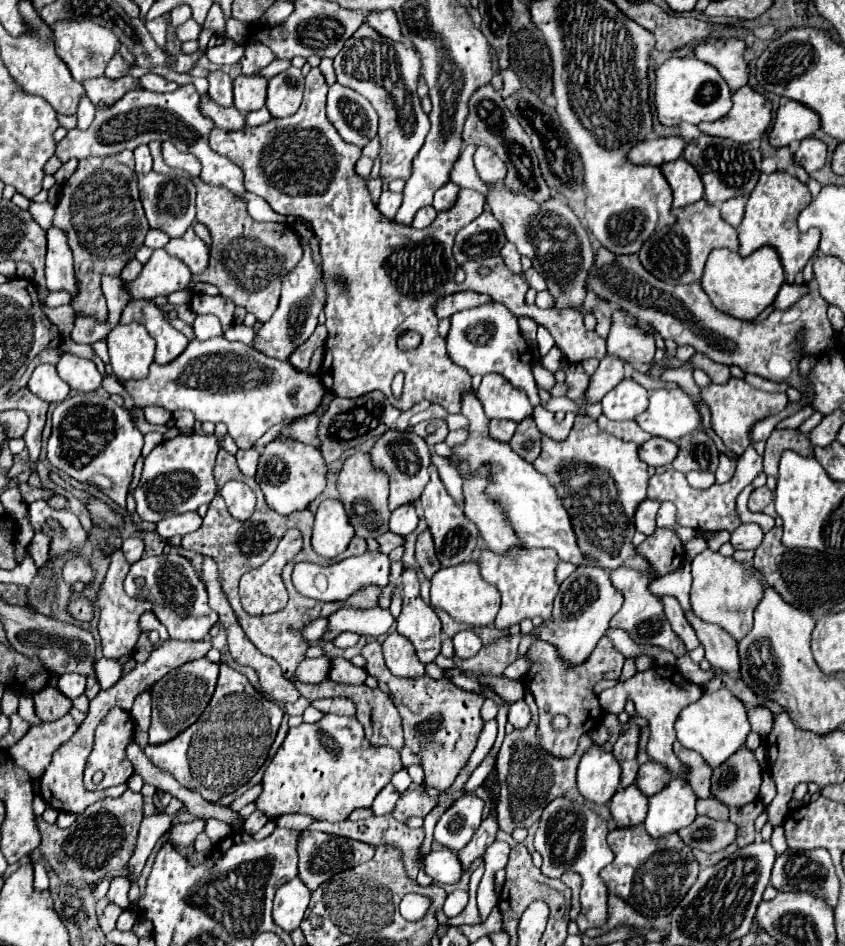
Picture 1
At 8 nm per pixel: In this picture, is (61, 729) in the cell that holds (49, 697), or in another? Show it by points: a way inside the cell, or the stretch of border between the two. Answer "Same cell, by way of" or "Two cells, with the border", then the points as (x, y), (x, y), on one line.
Two cells, with the border (41, 723), (54, 723), (54, 721), (57, 721), (66, 714), (70, 713)

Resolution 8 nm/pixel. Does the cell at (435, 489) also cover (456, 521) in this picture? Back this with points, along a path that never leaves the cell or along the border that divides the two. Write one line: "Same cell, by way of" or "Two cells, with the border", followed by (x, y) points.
Same cell, by way of (437, 508), (454, 522)

